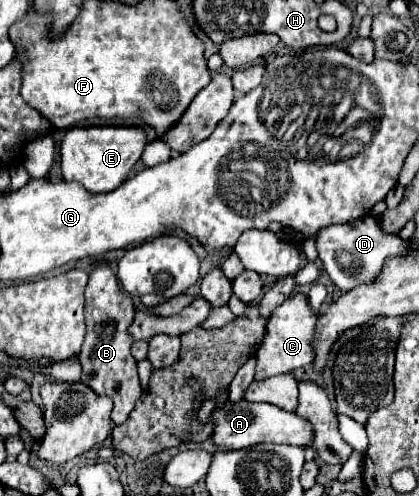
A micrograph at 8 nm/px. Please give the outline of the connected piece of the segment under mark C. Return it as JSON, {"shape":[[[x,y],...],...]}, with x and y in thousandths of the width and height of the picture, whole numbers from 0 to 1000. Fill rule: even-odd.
{"shape":[[[702,591],[692,595],[678,611],[654,619],[640,659],[635,659],[635,679],[625,700],[611,708],[611,756],[606,764],[635,764],[644,756],[668,756],[668,752],[697,752],[711,740],[730,740],[749,728],[749,671],[759,655],[759,631],[740,623],[740,607],[730,607],[726,591]]]}

